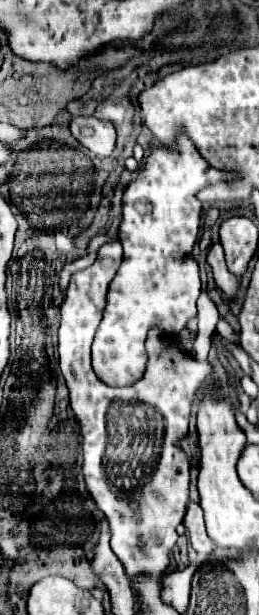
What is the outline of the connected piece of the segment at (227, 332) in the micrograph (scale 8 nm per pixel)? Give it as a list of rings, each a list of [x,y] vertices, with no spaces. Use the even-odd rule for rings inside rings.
[[[219,320],[219,322],[217,322],[217,332],[219,332],[225,340],[235,342],[235,344],[239,344],[239,346],[241,346],[239,336],[234,332],[233,328],[225,322],[225,320]]]

